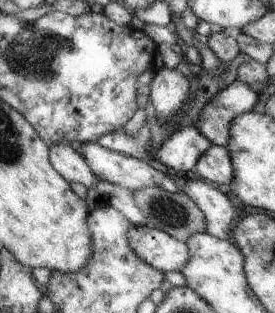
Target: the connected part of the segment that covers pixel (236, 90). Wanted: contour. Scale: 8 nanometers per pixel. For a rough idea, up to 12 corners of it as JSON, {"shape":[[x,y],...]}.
{"shape":[[236,80],[203,106],[198,130],[225,147],[231,120],[259,96]]}

